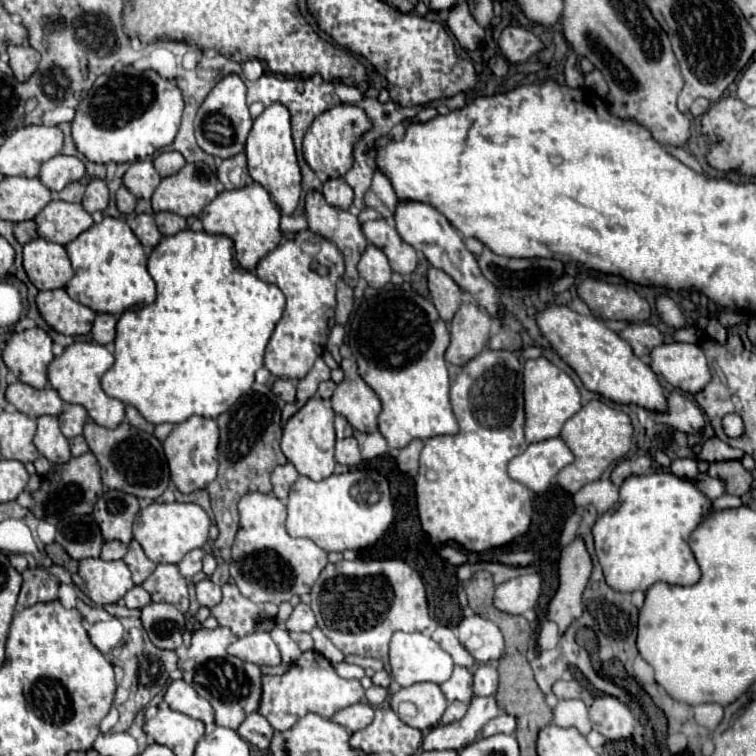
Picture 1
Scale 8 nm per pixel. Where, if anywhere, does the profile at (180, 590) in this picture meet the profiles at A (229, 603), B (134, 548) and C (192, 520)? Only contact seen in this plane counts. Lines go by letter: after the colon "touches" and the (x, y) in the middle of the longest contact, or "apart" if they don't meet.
A: apart
B: touches (150, 574)
C: touches (166, 563)

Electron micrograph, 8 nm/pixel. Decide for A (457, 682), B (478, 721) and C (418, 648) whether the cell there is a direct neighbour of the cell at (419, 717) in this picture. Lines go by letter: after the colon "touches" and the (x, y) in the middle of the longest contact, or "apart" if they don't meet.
A: touches (443, 694)
B: touches (431, 727)
C: touches (420, 682)

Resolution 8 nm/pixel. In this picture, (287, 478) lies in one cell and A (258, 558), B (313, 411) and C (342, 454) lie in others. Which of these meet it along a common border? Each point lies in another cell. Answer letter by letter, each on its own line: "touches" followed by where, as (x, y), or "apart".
A: touches (279, 498)
B: touches (295, 467)
C: apart

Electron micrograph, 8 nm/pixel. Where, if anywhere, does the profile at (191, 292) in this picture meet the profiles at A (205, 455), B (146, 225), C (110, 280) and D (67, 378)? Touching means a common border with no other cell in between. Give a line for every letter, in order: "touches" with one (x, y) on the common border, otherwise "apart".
A: touches (192, 416)
B: touches (155, 245)
C: touches (155, 288)
D: touches (103, 387)

